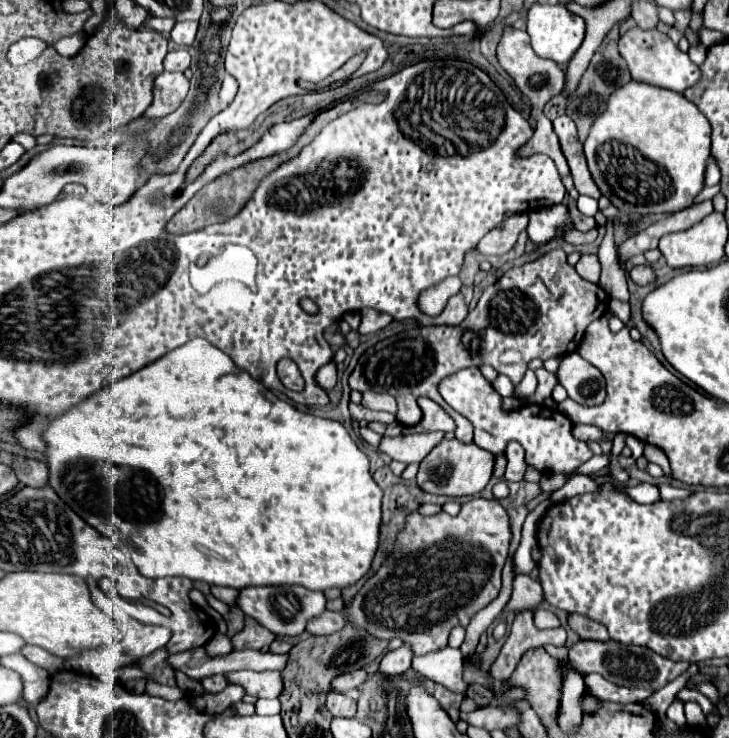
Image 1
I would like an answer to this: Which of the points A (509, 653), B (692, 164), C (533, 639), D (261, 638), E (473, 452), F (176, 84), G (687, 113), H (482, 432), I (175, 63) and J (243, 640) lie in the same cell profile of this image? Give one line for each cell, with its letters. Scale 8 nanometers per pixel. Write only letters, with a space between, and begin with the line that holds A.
A C
B G
D J
E
F
H
I

